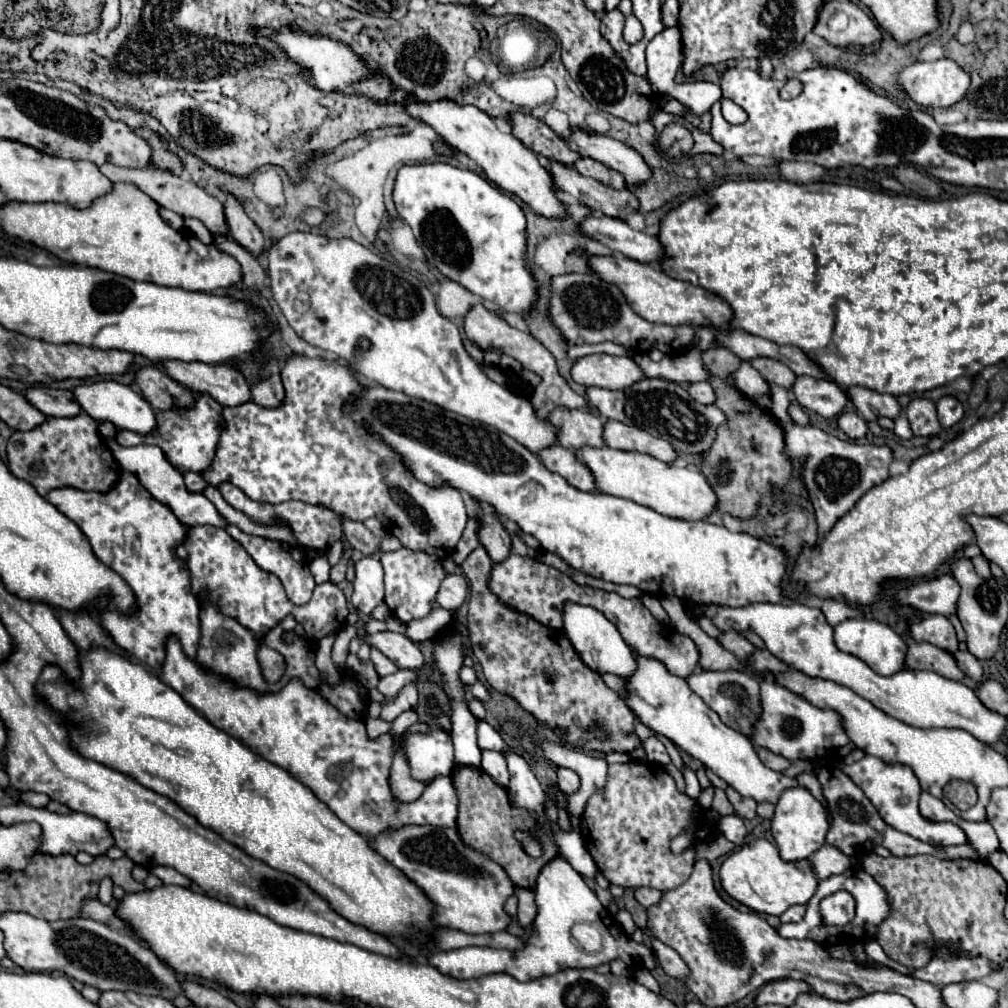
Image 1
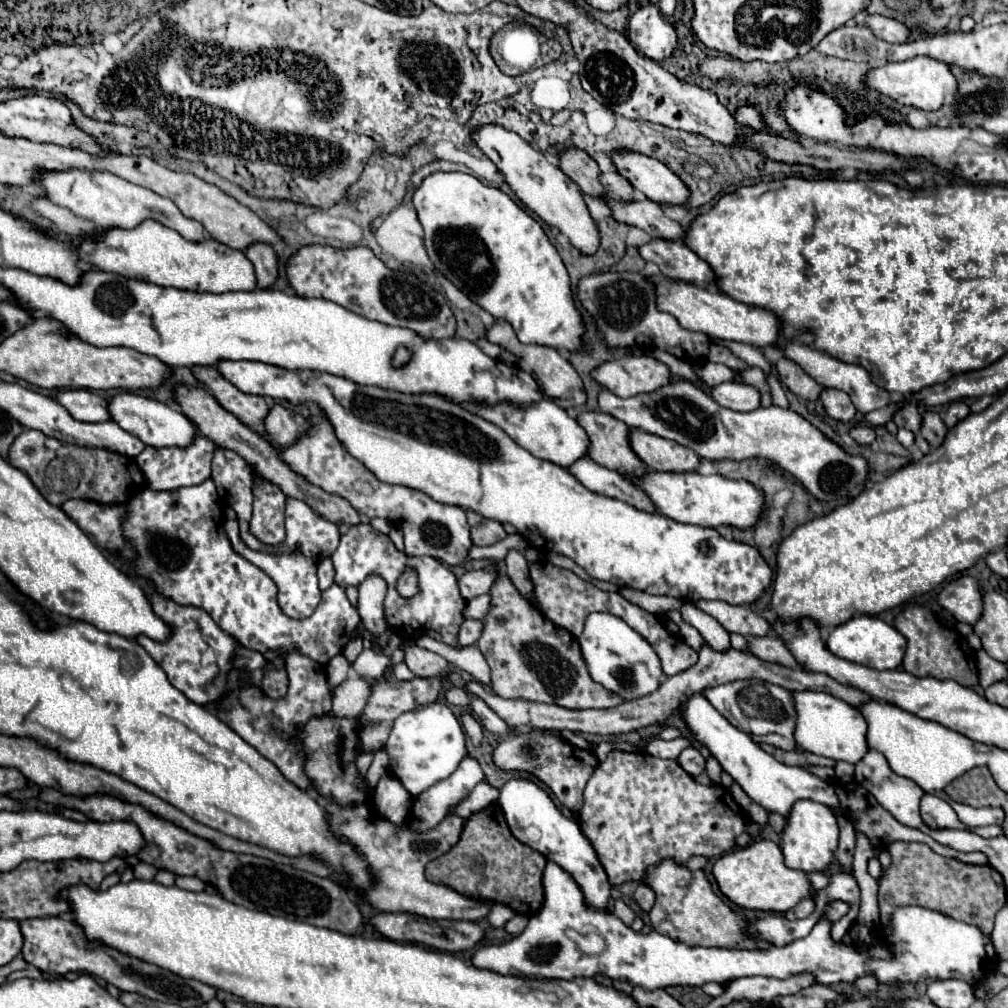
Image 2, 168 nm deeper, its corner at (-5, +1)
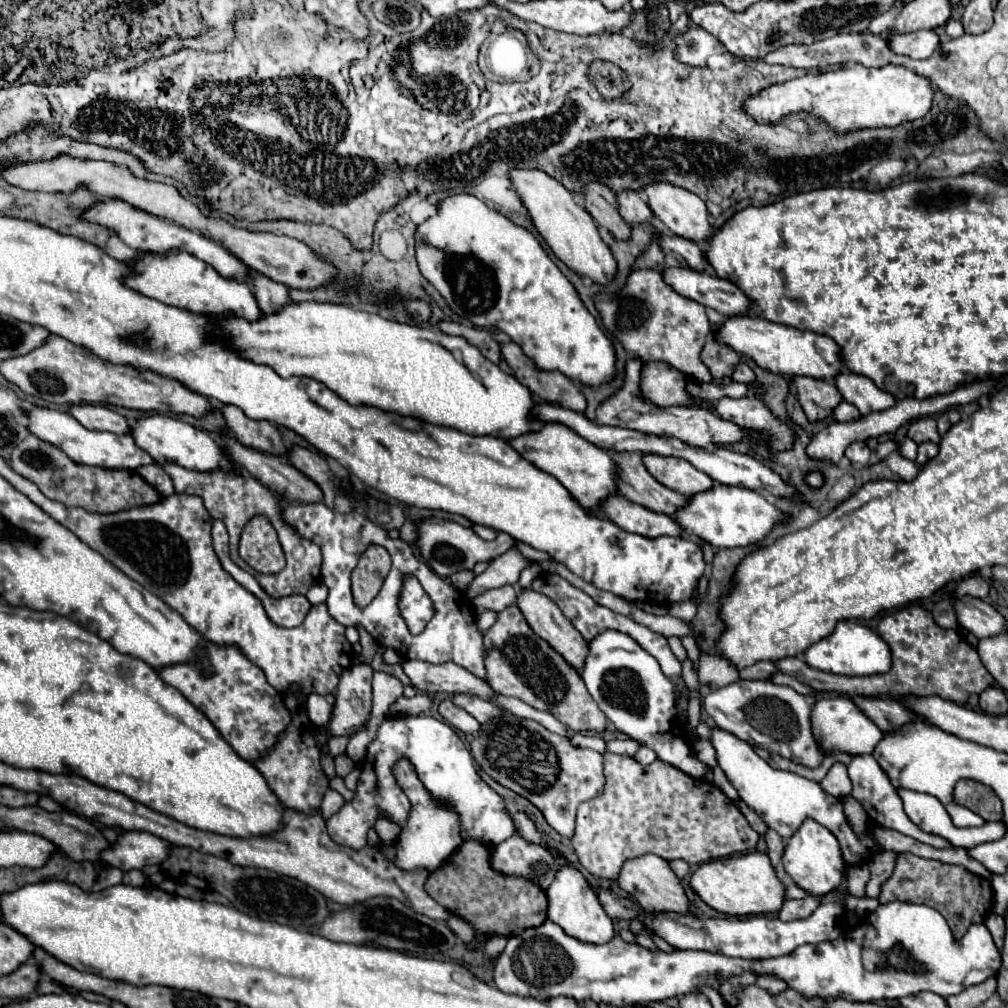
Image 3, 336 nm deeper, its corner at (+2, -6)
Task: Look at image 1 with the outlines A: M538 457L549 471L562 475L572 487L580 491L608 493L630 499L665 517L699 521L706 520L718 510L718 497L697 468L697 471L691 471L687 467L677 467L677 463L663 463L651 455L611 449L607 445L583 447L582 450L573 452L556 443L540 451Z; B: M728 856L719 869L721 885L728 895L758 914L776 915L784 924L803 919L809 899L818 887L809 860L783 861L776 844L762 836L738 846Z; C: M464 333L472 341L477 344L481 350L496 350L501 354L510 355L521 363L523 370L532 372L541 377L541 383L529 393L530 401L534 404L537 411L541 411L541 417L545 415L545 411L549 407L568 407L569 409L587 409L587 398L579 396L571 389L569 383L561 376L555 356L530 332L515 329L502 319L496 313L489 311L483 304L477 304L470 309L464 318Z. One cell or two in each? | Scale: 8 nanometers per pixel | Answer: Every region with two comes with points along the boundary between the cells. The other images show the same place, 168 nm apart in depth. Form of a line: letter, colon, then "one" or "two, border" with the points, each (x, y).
A: two, border (574, 452), (590, 470), (598, 491)
B: two, border (806, 905), (804, 903), (792, 904), (779, 917)
C: one

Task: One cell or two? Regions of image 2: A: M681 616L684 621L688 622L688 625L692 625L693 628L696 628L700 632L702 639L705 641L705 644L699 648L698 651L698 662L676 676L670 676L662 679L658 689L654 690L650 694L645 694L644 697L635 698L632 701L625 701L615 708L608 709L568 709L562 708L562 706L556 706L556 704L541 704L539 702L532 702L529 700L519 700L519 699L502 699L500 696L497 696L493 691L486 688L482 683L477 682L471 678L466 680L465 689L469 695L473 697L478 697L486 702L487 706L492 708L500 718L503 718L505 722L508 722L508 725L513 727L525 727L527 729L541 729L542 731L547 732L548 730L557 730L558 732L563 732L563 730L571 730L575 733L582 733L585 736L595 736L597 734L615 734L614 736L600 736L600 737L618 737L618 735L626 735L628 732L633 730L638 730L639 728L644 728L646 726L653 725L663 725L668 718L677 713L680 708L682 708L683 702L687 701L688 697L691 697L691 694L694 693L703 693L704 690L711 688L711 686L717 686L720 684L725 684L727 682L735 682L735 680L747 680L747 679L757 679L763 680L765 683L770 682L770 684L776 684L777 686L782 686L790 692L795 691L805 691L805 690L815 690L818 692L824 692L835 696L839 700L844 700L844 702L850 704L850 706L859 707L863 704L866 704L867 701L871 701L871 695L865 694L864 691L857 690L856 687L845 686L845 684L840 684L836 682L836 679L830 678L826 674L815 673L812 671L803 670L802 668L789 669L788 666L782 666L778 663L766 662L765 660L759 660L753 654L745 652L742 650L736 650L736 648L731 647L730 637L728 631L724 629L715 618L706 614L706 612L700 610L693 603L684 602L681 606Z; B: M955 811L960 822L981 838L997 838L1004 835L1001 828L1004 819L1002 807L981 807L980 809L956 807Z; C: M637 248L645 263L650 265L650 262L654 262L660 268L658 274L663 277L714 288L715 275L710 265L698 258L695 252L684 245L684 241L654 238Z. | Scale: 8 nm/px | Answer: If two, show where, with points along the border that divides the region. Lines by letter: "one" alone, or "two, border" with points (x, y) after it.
A: two, border (705, 644), (707, 643), (713, 649), (718, 650), (731, 647)
B: two, border (1000, 826), (988, 824), (975, 827), (972, 830)
C: one

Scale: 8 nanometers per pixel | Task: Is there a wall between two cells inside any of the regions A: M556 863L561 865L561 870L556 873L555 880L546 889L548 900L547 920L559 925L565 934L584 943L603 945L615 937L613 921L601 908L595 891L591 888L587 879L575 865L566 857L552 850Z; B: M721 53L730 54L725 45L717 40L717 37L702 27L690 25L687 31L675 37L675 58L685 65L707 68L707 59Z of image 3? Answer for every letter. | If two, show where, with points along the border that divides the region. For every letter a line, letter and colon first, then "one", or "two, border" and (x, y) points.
A: one
B: one

